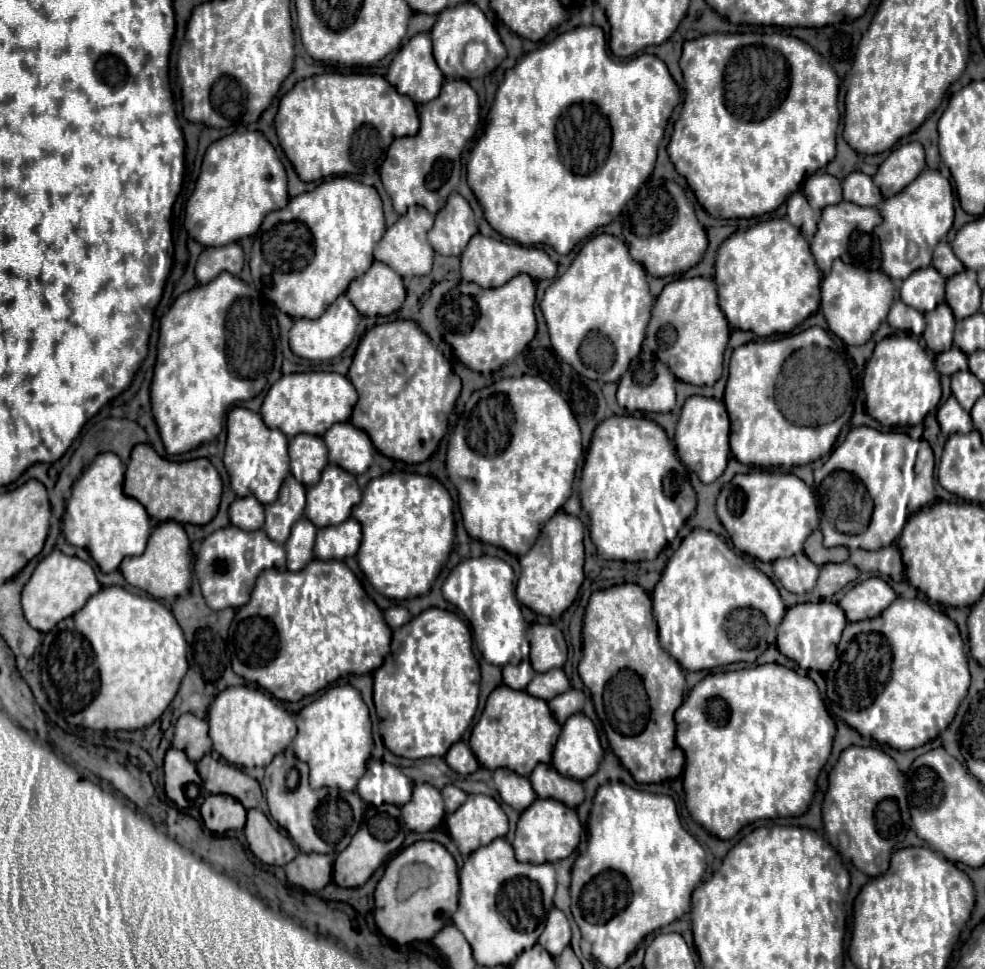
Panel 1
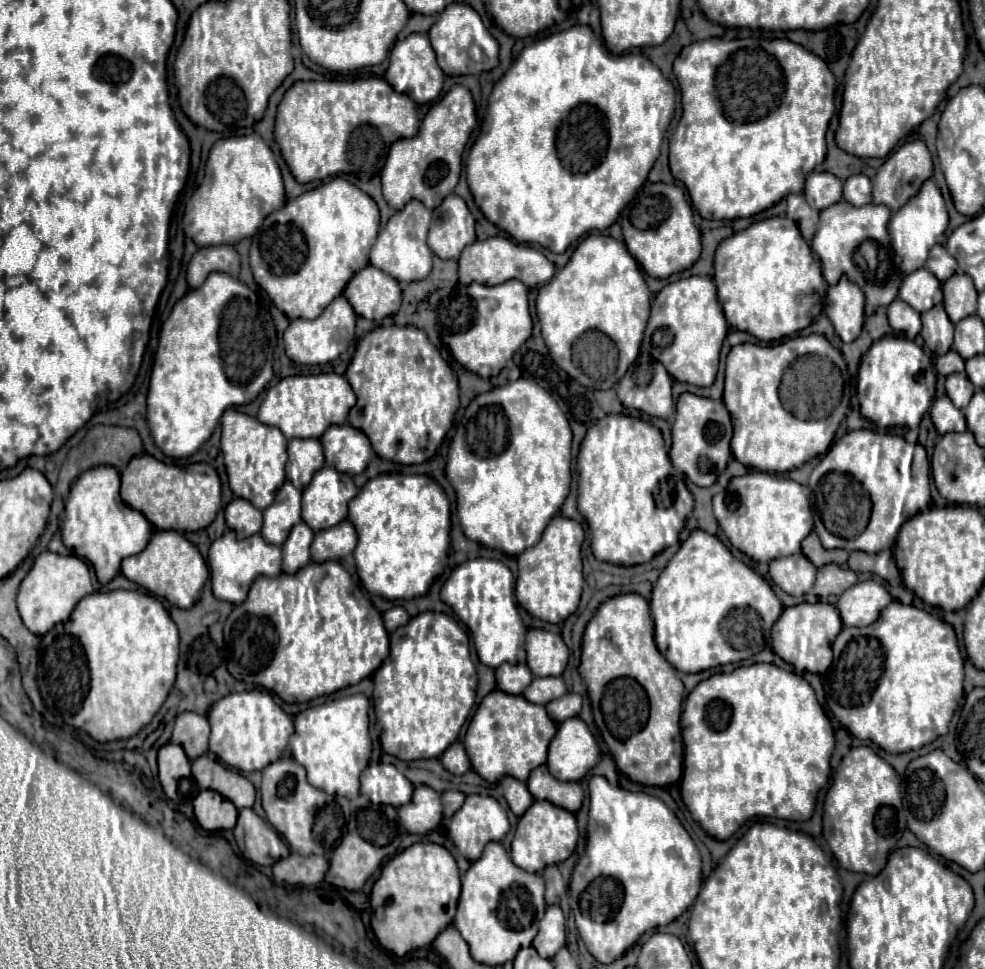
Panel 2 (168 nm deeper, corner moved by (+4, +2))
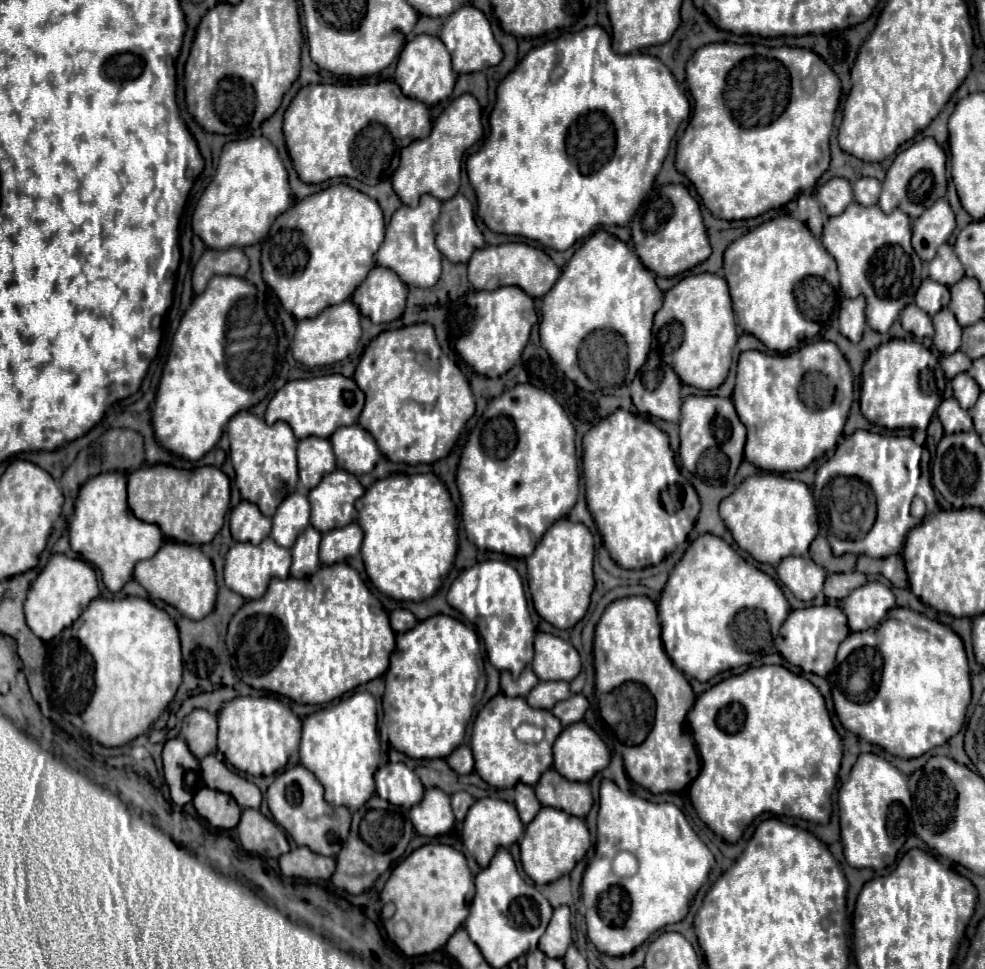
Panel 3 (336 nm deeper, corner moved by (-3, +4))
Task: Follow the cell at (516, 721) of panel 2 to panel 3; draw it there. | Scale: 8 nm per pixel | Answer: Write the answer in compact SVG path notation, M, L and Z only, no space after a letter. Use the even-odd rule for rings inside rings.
M500 692L478 712L474 726L472 726L470 746L474 752L476 772L480 774L480 778L486 784L490 784L494 788L512 788L516 782L534 786L536 780L540 778L540 772L544 772L544 768L552 766L552 744L560 732L562 732L562 724L560 724L560 720L556 720L556 716L552 716L550 710L532 708L524 698L520 698L520 696L510 698ZM522 722L534 724L544 730L544 738L540 744L528 744L514 736L514 730Z

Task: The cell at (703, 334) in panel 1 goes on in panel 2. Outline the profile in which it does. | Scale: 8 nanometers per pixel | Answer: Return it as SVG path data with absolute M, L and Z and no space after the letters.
M689 276L667 284L653 300L643 346L663 362L677 382L711 386L719 368L719 352L727 336L727 320L717 300L715 282L709 276Z

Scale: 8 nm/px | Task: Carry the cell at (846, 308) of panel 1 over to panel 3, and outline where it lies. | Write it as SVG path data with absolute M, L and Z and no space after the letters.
M860 294L856 298L844 298L840 302L840 332L850 342L860 342L866 326L866 298Z

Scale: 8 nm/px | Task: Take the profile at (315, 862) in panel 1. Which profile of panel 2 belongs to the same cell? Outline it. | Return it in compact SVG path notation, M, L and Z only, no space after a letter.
M289 854L287 858L279 860L273 866L273 878L277 882L313 886L313 884L323 882L327 870L329 870L329 862L323 856Z

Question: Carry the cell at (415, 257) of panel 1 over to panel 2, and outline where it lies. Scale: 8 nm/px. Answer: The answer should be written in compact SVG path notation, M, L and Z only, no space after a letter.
M413 200L403 210L395 212L387 226L379 232L377 242L371 250L371 264L379 270L385 270L387 274L393 274L399 282L417 282L429 276L433 268L433 252L429 250L425 238L431 224L431 210L425 208L421 202Z

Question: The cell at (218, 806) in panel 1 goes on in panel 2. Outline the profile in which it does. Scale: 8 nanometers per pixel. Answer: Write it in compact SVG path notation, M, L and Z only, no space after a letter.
M203 790L193 800L195 820L205 830L231 830L237 824L237 808L221 794Z

